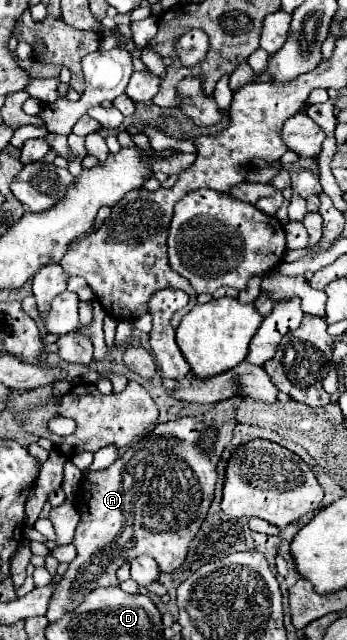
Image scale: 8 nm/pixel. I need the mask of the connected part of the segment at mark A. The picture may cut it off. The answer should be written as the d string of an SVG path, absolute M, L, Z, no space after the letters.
M240 398L222 400L202 418L188 416L156 424L150 434L126 448L110 468L86 476L78 494L80 522L74 536L78 554L52 594L46 612L48 622L72 612L88 592L100 586L118 586L116 570L142 554L152 556L166 574L184 564L188 544L214 500L216 470L222 452L232 440L234 408L238 402Z

